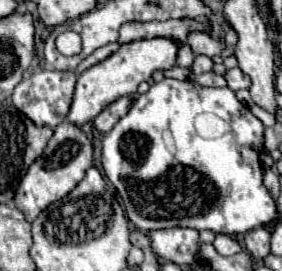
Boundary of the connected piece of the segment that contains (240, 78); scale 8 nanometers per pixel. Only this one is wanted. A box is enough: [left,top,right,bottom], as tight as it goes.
[224,68,250,92]

